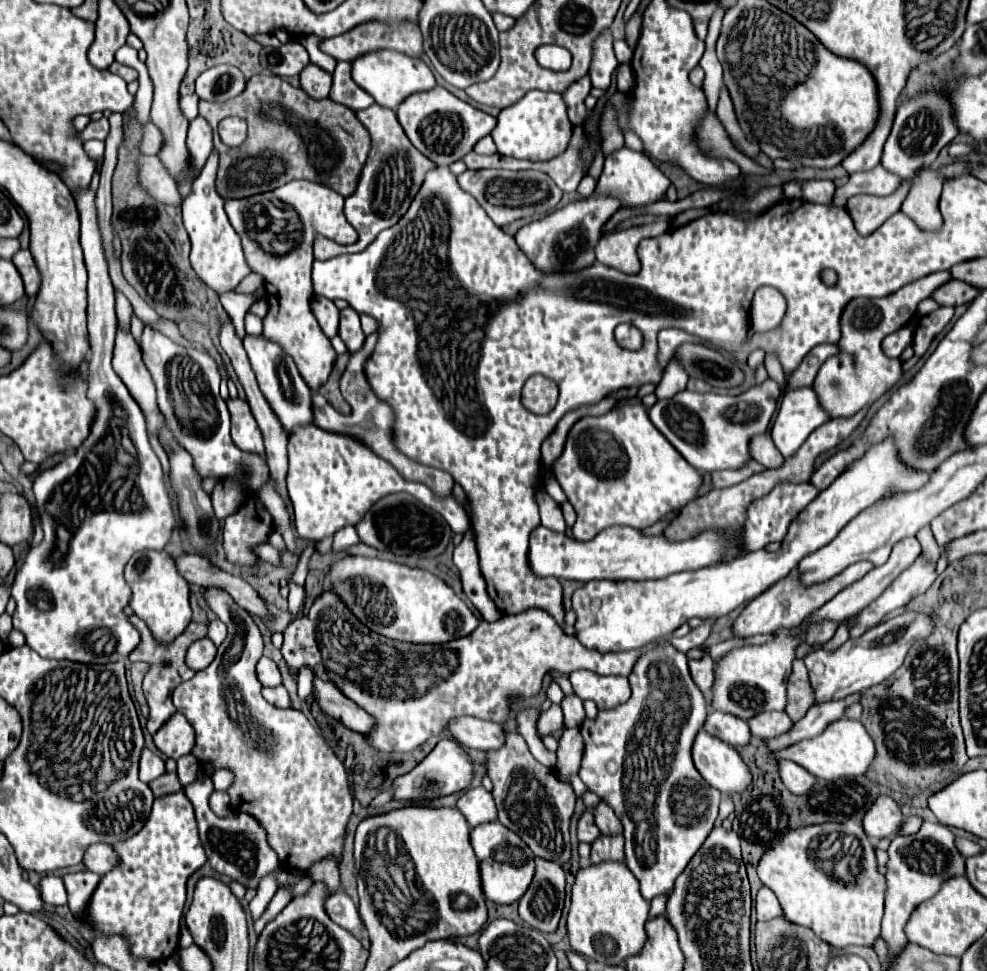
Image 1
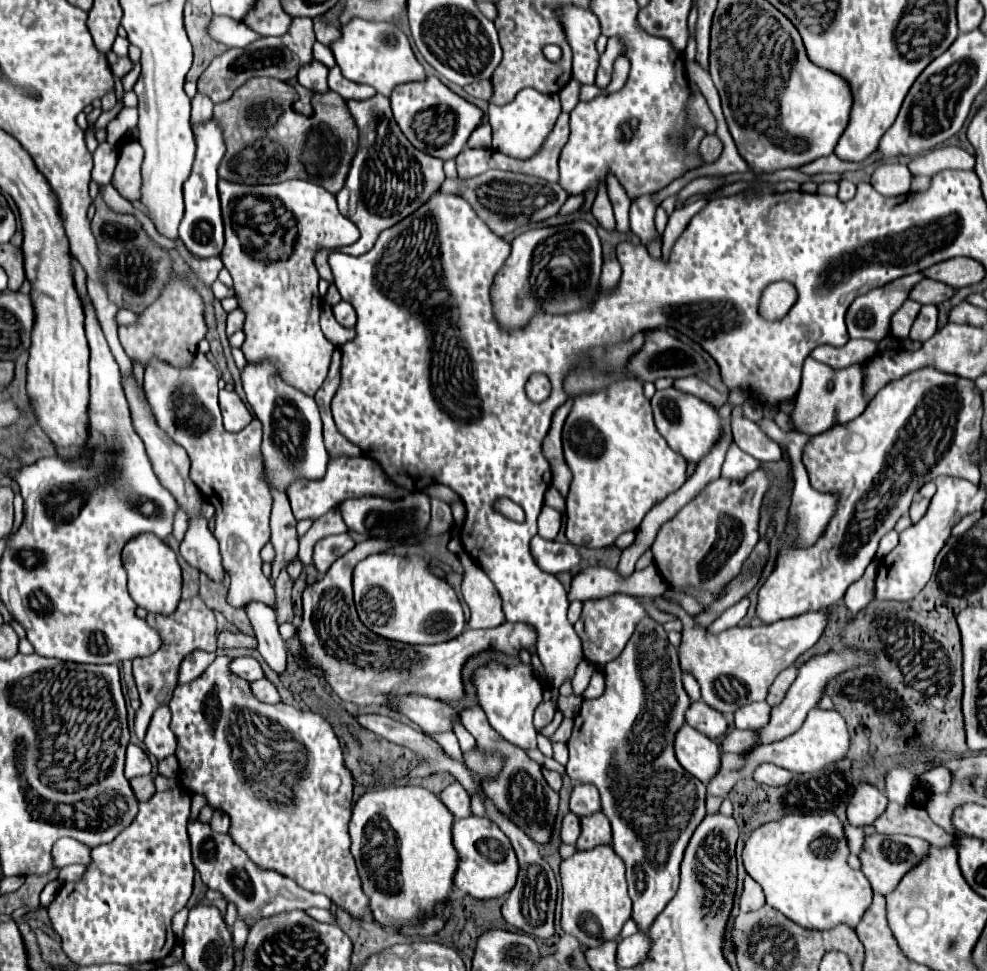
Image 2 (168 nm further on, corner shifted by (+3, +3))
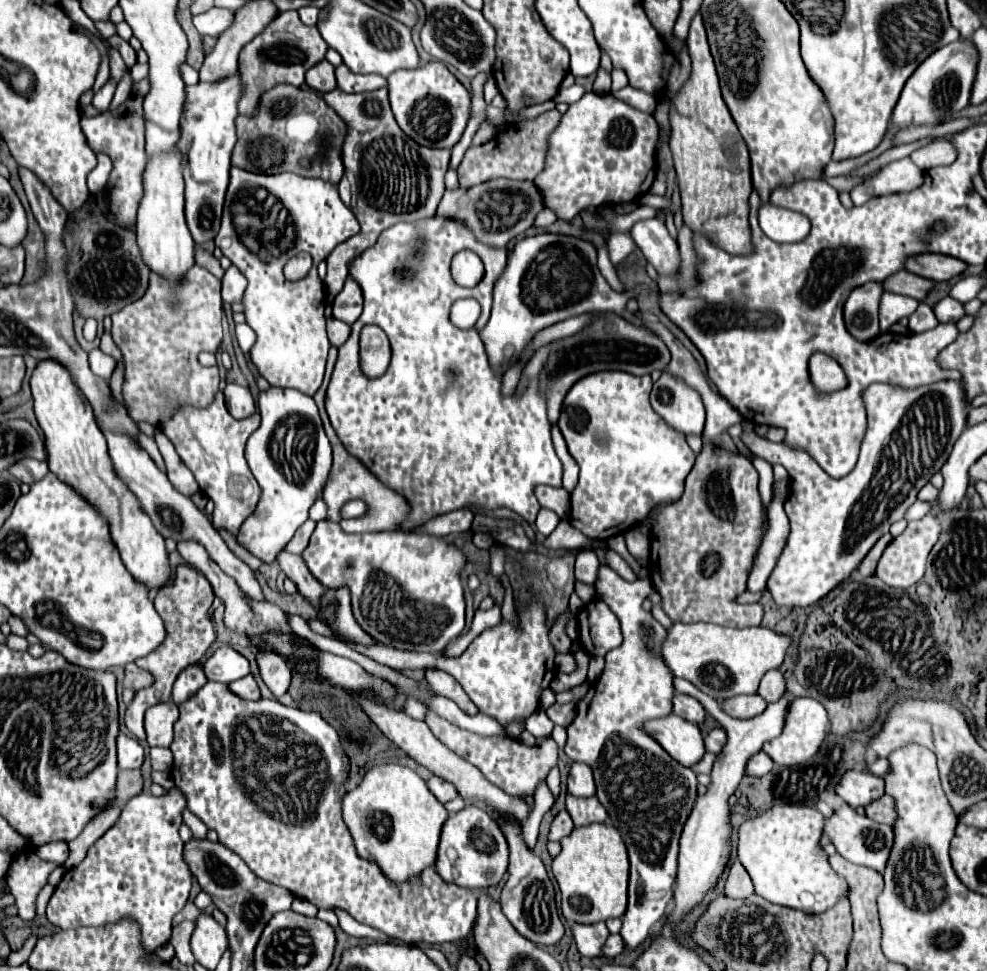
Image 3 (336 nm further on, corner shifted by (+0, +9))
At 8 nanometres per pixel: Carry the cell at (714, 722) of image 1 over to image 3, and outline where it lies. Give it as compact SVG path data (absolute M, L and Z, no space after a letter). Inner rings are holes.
M677 694L677 698L673 698L673 706L675 706L675 714L695 722L695 724L703 724L707 718L705 708L701 706L701 702L693 696L685 696L685 694Z

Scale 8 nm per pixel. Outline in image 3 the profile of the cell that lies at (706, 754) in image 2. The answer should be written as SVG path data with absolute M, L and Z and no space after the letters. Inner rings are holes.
M677 714L653 720L645 728L677 762L687 768L695 766L707 752L701 728L693 722L677 718Z

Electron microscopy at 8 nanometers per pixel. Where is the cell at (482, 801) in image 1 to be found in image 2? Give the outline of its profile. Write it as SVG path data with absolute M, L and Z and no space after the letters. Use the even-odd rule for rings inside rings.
M458 782L446 786L440 792L440 800L454 814L456 820L470 816L470 796L468 796L468 792Z

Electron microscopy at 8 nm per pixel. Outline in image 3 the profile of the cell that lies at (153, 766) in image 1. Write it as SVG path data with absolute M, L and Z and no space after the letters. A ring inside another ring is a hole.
M119 734L117 736L117 758L119 758L121 770L141 768L143 760L145 760L145 750L135 738L131 738L127 734Z

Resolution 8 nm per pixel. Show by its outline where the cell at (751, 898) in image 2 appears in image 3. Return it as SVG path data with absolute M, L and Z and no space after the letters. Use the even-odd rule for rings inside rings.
M735 862L729 870L727 884L725 884L725 894L729 898L737 898L737 900L743 900L743 898L749 898L749 896L755 894L753 882L751 882L747 870L739 862Z

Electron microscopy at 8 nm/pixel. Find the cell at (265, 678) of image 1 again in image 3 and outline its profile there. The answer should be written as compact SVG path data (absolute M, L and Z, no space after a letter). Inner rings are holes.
M221 646L203 664L203 670L209 680L231 684L237 678L247 676L251 672L251 666L249 666L249 660L243 654L239 654L237 650L229 648L229 646Z

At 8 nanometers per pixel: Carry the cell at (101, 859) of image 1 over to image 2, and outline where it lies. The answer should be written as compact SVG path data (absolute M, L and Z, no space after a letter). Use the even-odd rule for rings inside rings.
M60 838L52 848L54 868L64 868L70 864L88 864L90 862L90 848L80 844L72 838Z

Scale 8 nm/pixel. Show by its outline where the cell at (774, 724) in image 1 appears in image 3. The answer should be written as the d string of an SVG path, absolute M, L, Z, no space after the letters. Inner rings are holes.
M737 696L723 702L723 710L733 718L753 718L767 708L767 702L759 696Z

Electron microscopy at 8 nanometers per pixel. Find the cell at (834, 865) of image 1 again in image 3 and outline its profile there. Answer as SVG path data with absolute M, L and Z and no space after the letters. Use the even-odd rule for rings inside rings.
M773 806L765 814L741 824L737 856L747 868L755 892L765 900L803 910L805 914L821 914L833 908L841 898L849 898L849 884L829 864L829 856L821 846L825 816L814 806Z

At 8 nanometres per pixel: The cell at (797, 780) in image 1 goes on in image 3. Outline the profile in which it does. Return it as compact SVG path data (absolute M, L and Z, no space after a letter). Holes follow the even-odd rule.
M761 752L761 754L755 754L755 756L749 760L747 774L749 774L749 776L765 776L765 774L769 774L769 772L773 770L773 766L775 766L775 762L773 762L765 752Z

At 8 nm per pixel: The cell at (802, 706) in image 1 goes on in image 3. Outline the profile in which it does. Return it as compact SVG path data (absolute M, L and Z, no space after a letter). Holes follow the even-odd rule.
M769 670L763 676L757 694L761 694L767 702L775 702L777 698L781 698L783 692L785 692L785 674L781 670Z

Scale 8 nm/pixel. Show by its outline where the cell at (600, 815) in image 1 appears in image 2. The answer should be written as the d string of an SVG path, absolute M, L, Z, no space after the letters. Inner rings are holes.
M576 784L570 796L570 810L576 816L588 816L600 812L600 796L592 784Z

